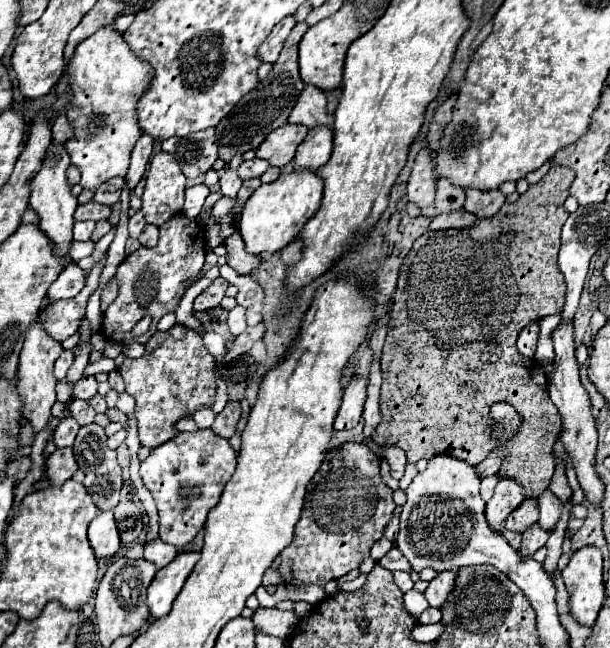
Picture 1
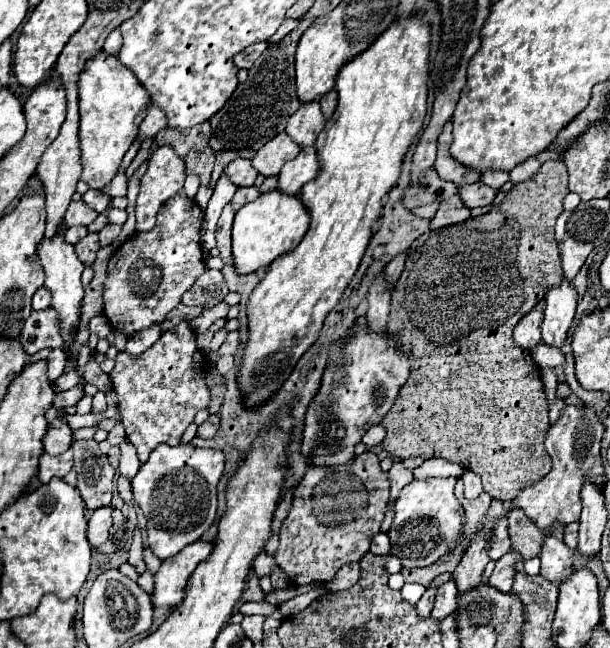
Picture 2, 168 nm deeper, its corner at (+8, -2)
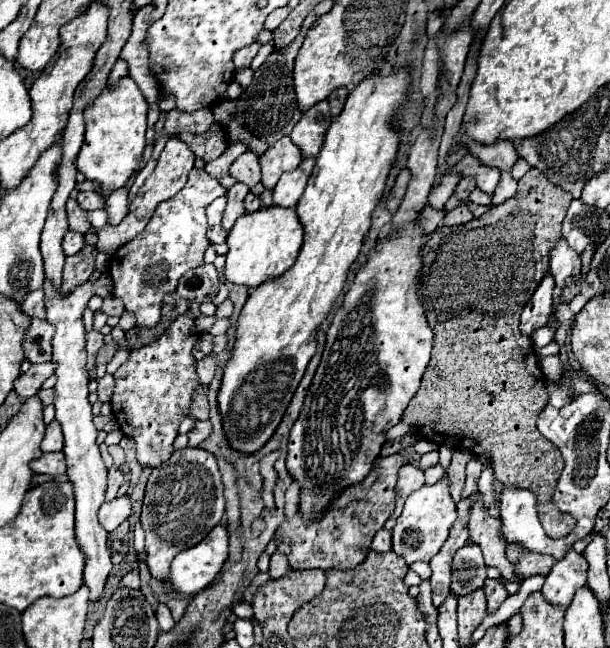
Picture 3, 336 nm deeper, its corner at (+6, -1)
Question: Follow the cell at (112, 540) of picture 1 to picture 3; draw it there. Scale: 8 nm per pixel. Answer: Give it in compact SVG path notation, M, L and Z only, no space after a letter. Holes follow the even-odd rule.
M128 495L116 497L112 501L104 501L98 511L98 519L108 531L114 531L130 515L132 515L132 499Z

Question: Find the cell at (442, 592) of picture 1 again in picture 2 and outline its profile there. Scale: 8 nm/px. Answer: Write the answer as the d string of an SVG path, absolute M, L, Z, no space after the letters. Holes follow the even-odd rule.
M448 580L436 592L436 602L434 602L432 618L446 618L448 614L452 614L456 610L456 604L458 604L456 582L454 580Z

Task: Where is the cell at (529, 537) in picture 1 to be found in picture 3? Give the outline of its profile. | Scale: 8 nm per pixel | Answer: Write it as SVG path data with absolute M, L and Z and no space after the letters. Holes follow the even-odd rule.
M488 579L484 585L484 593L486 593L486 601L488 601L488 613L496 613L496 609L508 597L504 585L498 579Z

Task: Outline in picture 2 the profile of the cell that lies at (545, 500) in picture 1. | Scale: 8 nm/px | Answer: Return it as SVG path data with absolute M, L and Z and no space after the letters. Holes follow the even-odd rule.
M554 522L550 532L544 534L544 542L540 548L540 562L542 562L542 576L552 582L562 582L572 574L572 550L562 540L564 526Z

